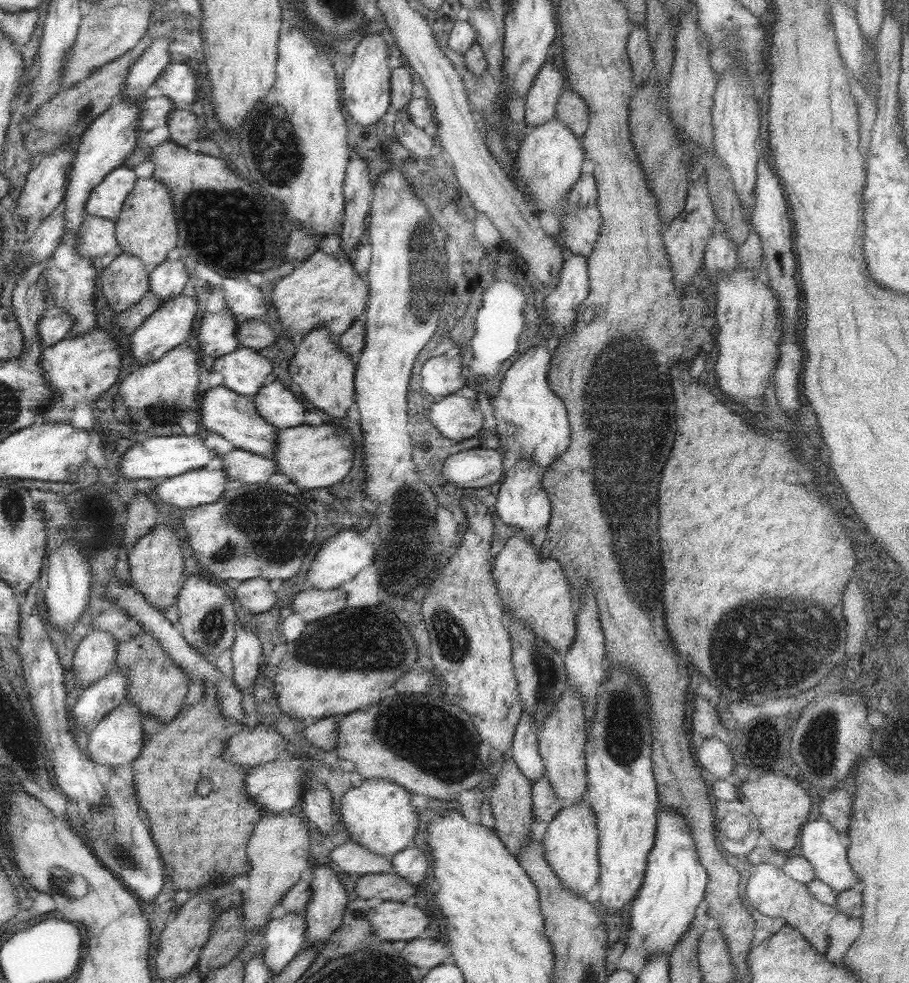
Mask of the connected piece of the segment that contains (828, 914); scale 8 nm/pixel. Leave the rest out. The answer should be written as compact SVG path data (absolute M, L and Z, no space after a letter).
M762 862L755 866L755 868L752 868L752 872L741 896L759 914L769 919L781 918L785 925L790 926L793 930L801 934L811 945L811 948L815 949L817 954L824 954L826 952L828 924L831 918L836 915L836 909L817 902L807 892L805 885L789 879L779 866Z

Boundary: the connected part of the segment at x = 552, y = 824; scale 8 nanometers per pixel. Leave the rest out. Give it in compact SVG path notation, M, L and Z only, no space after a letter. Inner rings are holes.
M587 804L563 806L546 824L541 840L542 855L565 890L585 895L598 879L596 821Z

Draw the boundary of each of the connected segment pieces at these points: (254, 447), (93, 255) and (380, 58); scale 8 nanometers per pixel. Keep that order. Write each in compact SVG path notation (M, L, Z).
M223 386L209 387L206 392L199 393L198 419L200 425L231 442L235 449L246 450L262 457L272 458L274 438L277 430L267 424L255 410L252 398L239 397Z
M87 215L77 229L75 253L79 258L93 261L107 256L116 245L114 237L114 222L98 216Z
M366 34L354 48L349 66L341 74L340 101L342 110L357 126L375 124L390 104L387 67L387 44L380 34Z

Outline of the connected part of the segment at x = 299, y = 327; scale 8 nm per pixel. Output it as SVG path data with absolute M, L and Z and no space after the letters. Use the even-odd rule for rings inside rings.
M295 226L287 236L283 248L283 258L287 264L295 266L290 275L274 280L273 290L269 296L269 304L273 306L277 319L285 337L300 334L305 337L311 329L323 325L329 331L329 337L337 342L341 334L351 327L357 316L361 315L367 302L367 285L365 276L353 271L348 256L338 254L327 255L315 249L315 245L323 236L305 232Z

